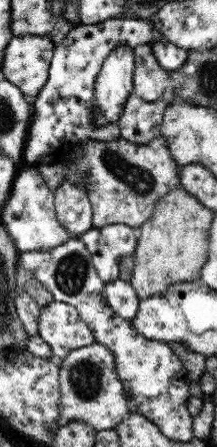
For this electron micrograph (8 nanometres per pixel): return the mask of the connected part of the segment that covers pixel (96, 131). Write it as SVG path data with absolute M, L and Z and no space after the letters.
M123 16L116 19L109 19L99 24L88 24L71 29L67 36L58 44L53 52L51 66L49 66L49 78L45 86L39 90L39 94L31 100L32 114L27 140L25 140L24 163L25 166L55 165L60 164L62 160L71 152L75 144L85 140L102 140L103 142L115 142L121 138L121 129L115 122L94 126L92 124L92 100L94 95L94 84L111 50L124 44L135 48L140 44L150 44L153 40L153 25L151 20L139 20L133 16Z

